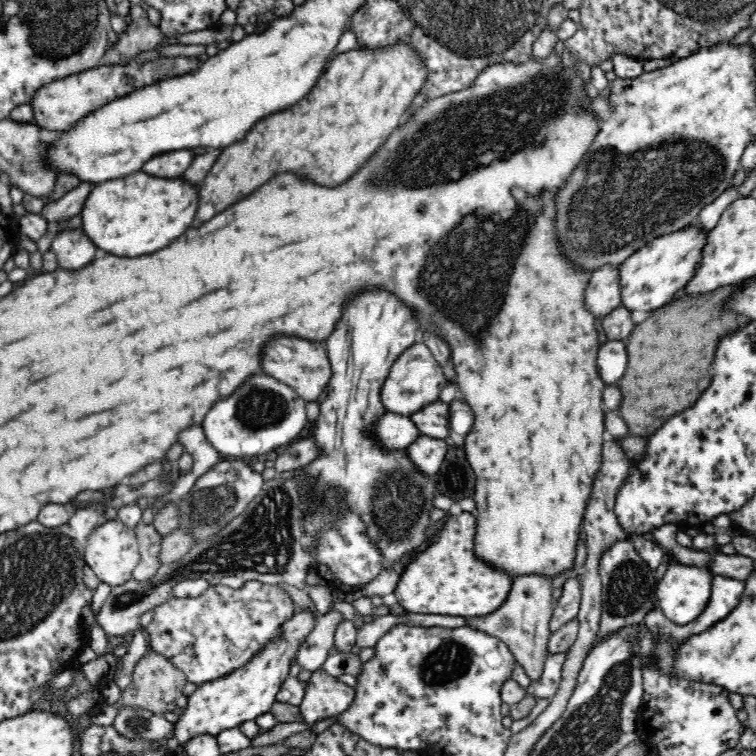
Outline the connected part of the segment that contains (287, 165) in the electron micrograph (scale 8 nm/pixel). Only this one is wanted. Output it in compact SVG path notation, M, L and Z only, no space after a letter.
M396 43L377 49L357 47L336 54L325 67L314 88L302 100L290 108L258 120L242 140L221 149L217 162L212 165L204 184L200 186L200 208L196 220L198 222L210 220L236 200L242 200L244 196L266 184L270 176L278 172L292 170L298 172L302 178L308 178L319 186L328 188L336 188L340 183L350 180L360 168L364 168L364 164L370 160L390 133L399 127L404 112L410 108L414 96L426 82L426 76L428 67L408 43Z

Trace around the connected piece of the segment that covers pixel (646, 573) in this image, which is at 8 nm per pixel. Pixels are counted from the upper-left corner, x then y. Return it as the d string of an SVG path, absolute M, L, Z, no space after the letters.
M618 540L608 550L604 550L598 572L602 581L601 619L598 634L589 652L596 648L596 644L600 644L602 640L606 640L607 636L617 630L643 622L644 616L657 606L655 571L642 560L630 540Z

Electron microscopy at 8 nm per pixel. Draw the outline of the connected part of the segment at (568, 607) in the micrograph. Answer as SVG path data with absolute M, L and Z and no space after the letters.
M577 576L566 579L563 584L563 591L555 602L555 607L549 622L551 632L556 632L566 622L577 618L580 608L580 583Z

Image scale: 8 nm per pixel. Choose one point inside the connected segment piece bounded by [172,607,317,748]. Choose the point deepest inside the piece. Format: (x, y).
(249, 692)

